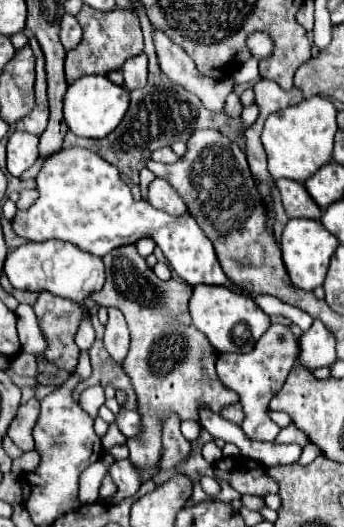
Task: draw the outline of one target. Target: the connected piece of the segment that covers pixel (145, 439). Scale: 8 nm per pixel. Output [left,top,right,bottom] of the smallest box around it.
[90,244,238,482]

